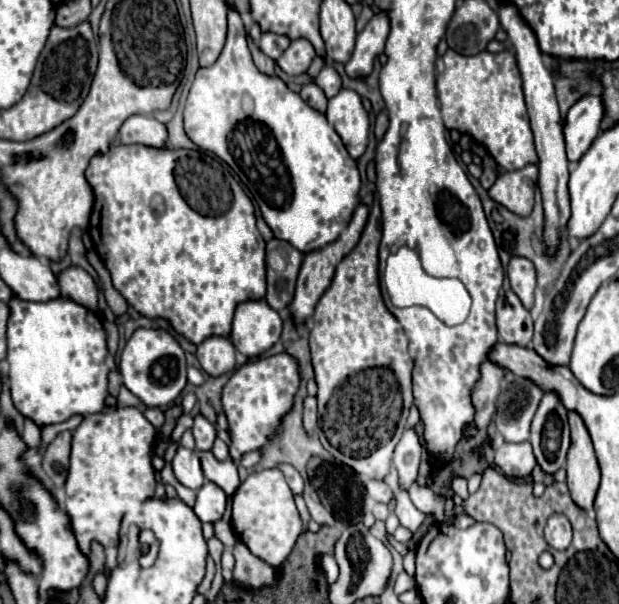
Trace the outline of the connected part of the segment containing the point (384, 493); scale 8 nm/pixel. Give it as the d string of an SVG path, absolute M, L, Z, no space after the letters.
M370 480L366 486L366 492L377 502L389 505L393 493L384 481Z

